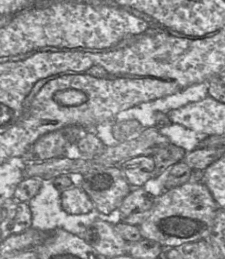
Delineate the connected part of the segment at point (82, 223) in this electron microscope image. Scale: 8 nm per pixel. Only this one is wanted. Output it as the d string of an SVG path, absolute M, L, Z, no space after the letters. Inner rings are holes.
M43 179L38 193L27 202L31 214L31 228L41 232L50 232L62 228L84 239L86 229L96 220L104 220L112 225L121 222L120 209L103 214L95 207L86 214L69 214L62 208L61 192L56 189L53 179Z

